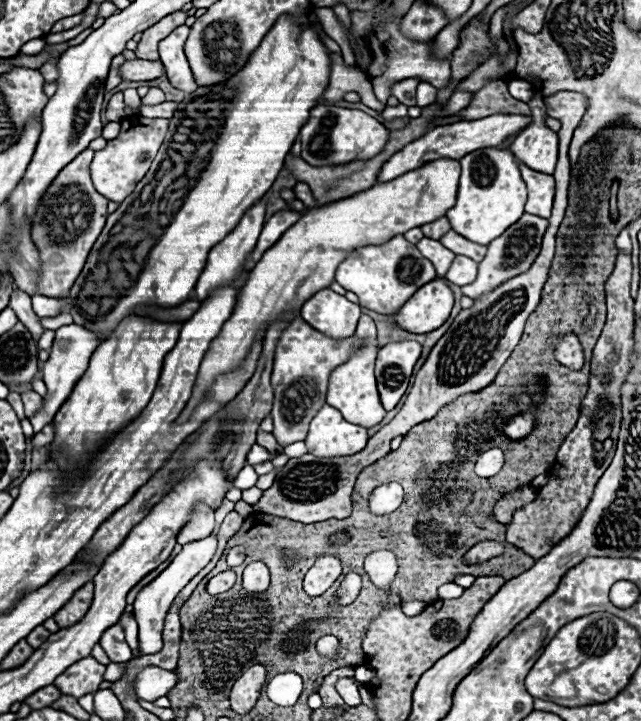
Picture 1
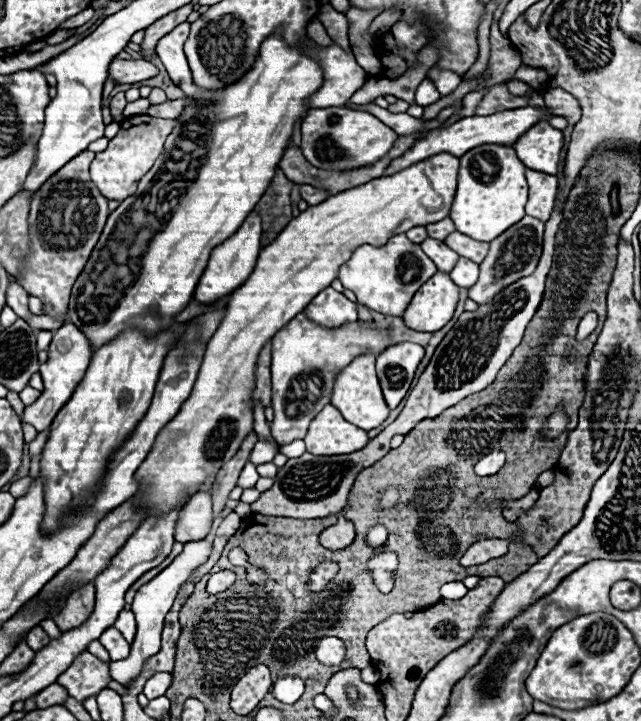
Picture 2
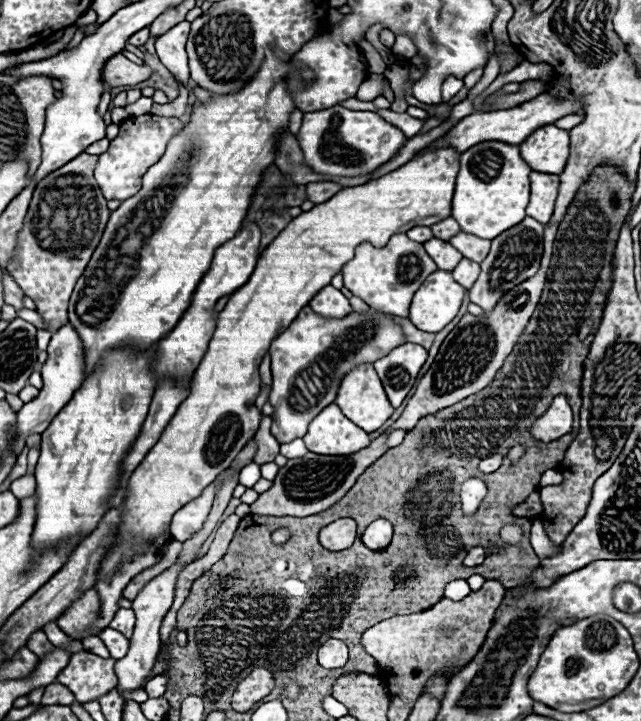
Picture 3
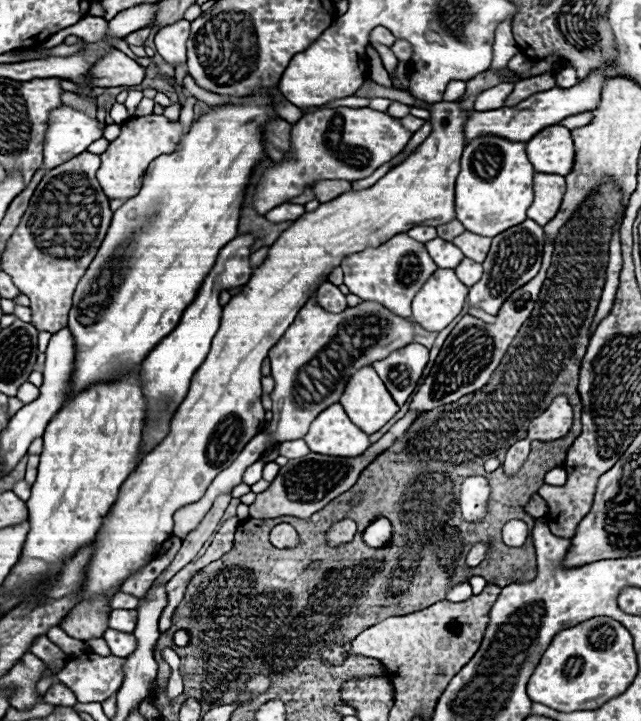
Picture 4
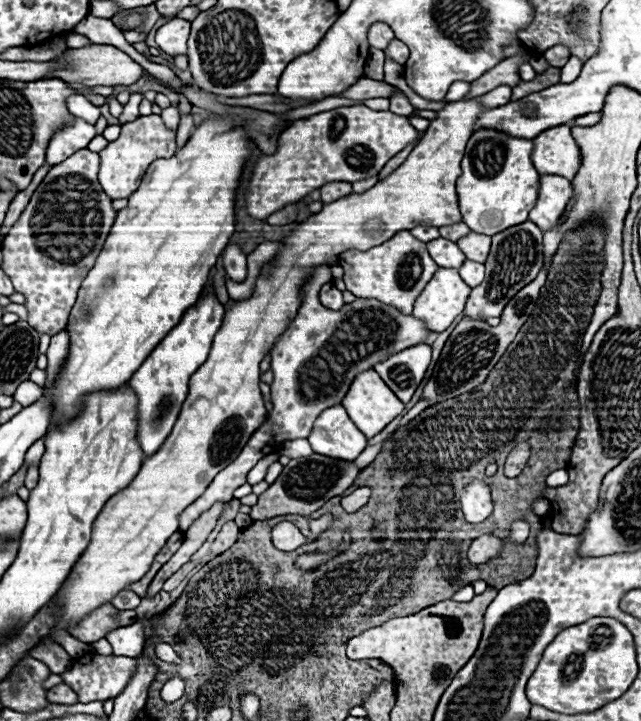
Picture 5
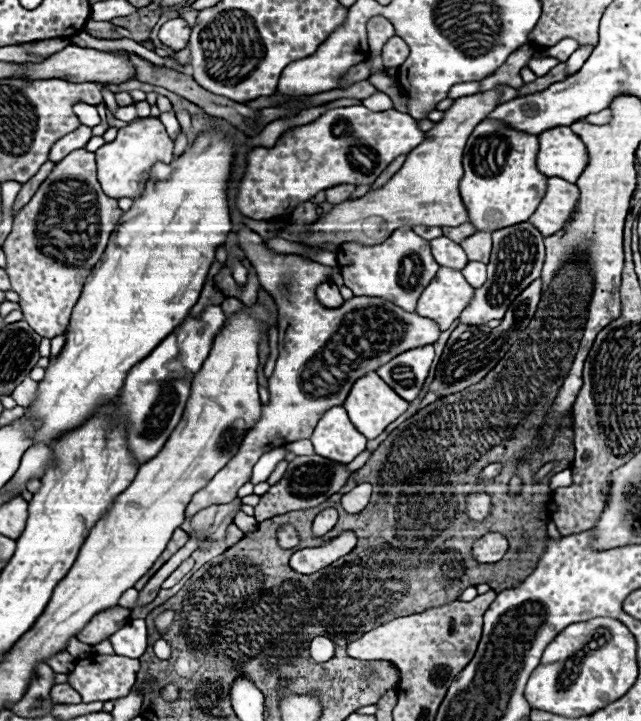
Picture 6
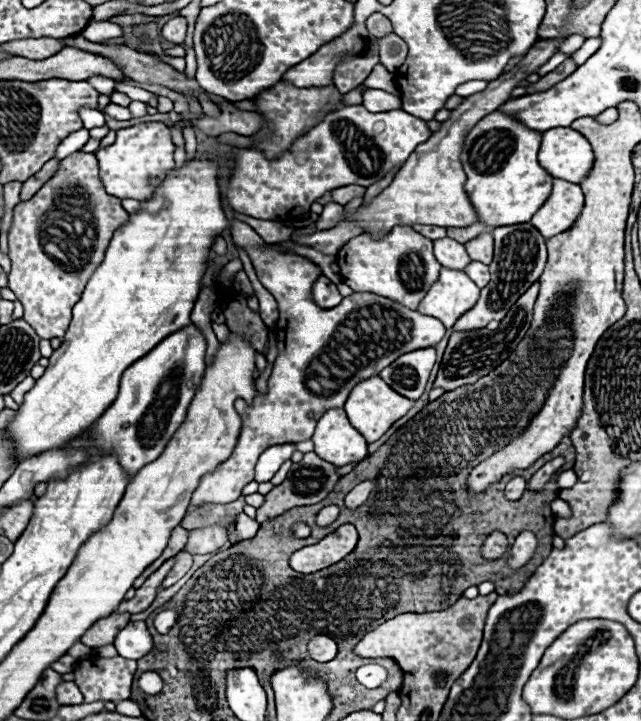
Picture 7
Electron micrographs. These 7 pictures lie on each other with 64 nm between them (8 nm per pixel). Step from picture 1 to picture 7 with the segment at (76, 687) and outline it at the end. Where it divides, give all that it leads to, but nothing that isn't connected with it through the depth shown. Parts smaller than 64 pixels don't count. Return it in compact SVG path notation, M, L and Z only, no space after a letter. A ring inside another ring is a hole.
M86 658L74 670L74 682L84 694L84 702L118 702L130 698L136 660L126 658Z

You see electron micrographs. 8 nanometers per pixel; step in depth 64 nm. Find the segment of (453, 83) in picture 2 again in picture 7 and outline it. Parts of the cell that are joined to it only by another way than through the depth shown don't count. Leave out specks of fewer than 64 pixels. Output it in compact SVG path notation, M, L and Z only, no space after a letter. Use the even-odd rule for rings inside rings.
M466 82L466 84L462 84L462 86L458 86L456 88L456 96L462 96L462 98L466 98L466 96L472 96L472 94L478 94L478 92L482 92L486 88L486 82Z

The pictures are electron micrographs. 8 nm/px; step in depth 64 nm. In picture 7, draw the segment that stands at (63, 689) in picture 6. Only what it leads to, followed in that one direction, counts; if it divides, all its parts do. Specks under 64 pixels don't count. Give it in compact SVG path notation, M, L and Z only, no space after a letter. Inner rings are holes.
M62 682L58 688L56 688L56 700L62 704L62 702L84 702L84 696L80 694L78 686L74 682Z

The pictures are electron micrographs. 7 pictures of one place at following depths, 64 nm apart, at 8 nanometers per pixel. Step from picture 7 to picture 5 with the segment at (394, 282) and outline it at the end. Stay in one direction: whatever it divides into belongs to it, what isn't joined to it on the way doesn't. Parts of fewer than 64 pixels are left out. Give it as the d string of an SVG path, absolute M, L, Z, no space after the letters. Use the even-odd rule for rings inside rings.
M408 230L398 232L388 242L374 246L366 252L348 250L338 258L338 264L344 268L344 284L358 298L374 298L382 304L394 306L402 314L412 314L414 298L424 290L426 282L438 270L438 264L430 258L426 244L418 242Z

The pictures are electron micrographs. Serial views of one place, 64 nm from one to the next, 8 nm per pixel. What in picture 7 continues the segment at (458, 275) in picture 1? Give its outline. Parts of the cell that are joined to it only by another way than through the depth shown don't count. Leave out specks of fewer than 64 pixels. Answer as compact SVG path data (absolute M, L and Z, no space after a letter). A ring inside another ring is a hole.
M470 262L470 264L464 268L464 272L470 276L470 280L472 280L478 288L482 288L482 286L486 286L486 282L490 282L488 266L482 264L482 262Z

